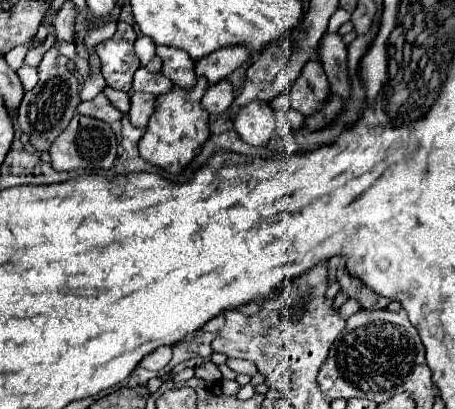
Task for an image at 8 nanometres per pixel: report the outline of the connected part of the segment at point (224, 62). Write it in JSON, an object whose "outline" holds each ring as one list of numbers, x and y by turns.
{"outline":[[243,46,221,48,201,58,199,62,195,62,195,74,205,76,207,82,213,84,213,82,225,80,233,70,237,70,247,60,249,60,249,52]]}

